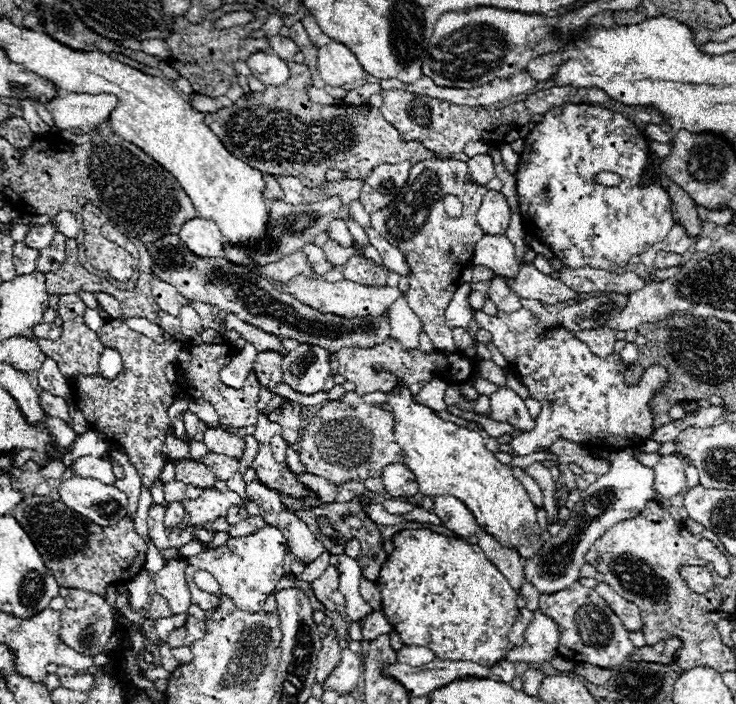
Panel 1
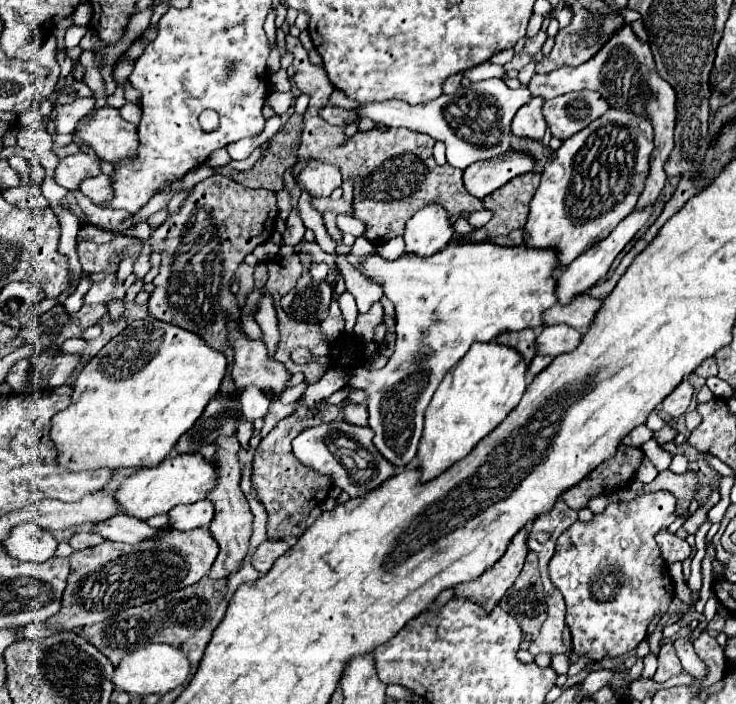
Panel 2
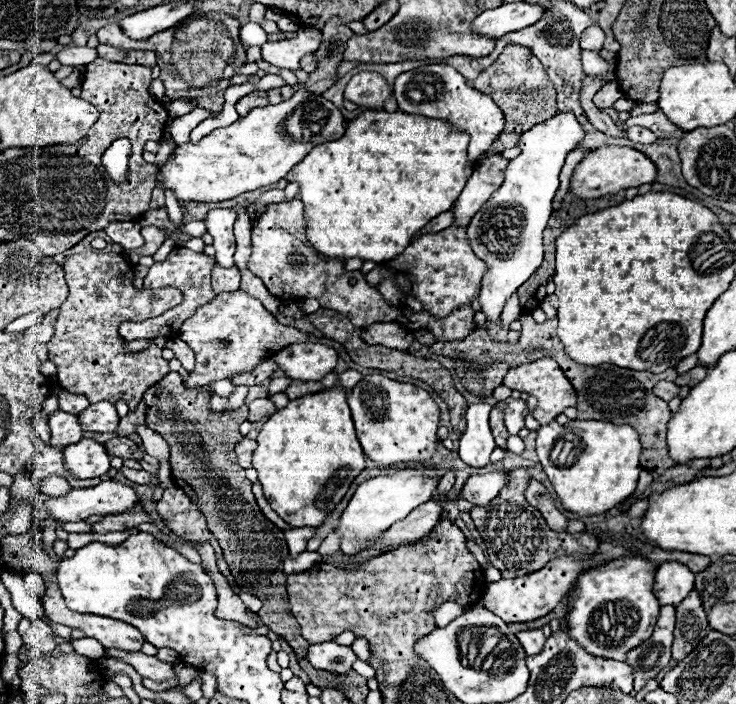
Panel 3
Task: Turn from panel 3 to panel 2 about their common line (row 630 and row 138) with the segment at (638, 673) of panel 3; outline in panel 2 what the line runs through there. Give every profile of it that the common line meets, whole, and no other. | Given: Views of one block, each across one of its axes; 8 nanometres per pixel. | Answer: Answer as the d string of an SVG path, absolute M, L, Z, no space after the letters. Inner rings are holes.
M630 24L622 26L608 42L606 46L588 62L580 64L578 68L558 68L550 74L534 74L530 84L530 92L534 96L540 96L544 100L562 96L566 92L578 92L578 90L594 90L600 92L610 108L624 108L630 110L638 116L646 116L652 126L654 126L654 152L650 156L650 174L646 178L644 192L638 198L636 208L648 208L656 202L660 190L664 188L666 172L664 172L664 162L668 160L668 154L674 148L674 122L676 122L676 92L672 86L662 80L654 68L654 58L650 52L650 46L640 42L636 34L632 32Z

